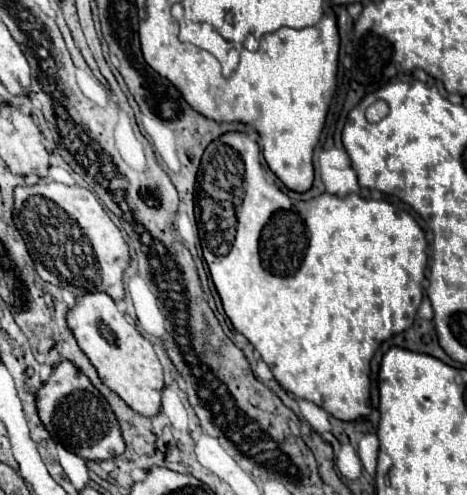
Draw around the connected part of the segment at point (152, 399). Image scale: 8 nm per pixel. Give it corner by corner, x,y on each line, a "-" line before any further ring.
95,291
95,293
85,293
85,295
77,297
75,305
69,307
69,311
67,311
67,325
73,331
75,341
81,347
81,351
89,357
89,361
97,369
101,381
111,391
115,391
133,411
137,411
137,413
141,413
145,417
151,417
151,415
155,415
159,411
159,407
161,407
161,395
159,393
161,393
161,389
165,385
161,363
155,357
153,345
137,331
137,327
133,323
127,323
127,317
117,309
115,301
107,293

